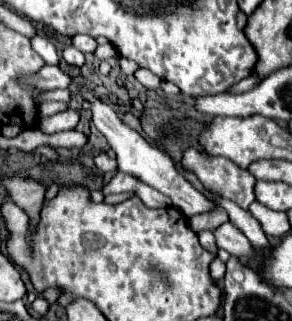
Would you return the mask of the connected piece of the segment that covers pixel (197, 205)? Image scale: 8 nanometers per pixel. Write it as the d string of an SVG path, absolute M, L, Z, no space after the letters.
M84 90L84 98L92 102L92 122L94 126L106 136L110 148L116 152L116 160L118 160L118 170L124 172L124 174L130 174L130 176L136 176L140 178L142 182L150 184L152 188L160 190L162 194L166 194L172 204L184 214L184 216L192 216L192 214L198 214L198 212L206 212L206 210L212 210L214 204L202 194L198 192L186 178L182 178L176 170L174 170L174 164L170 160L170 156L166 156L164 152L160 152L158 148L150 146L142 134L138 134L136 130L132 130L130 126L126 126L120 116L114 112L114 108L110 108L108 104L104 104L102 100L94 98L92 92L86 92Z

